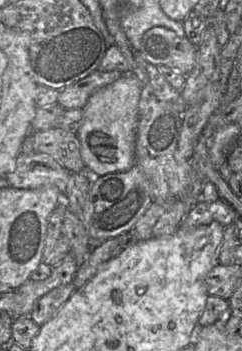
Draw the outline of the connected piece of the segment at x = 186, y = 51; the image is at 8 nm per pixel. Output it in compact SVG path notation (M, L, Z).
M155 26L144 33L140 52L155 66L165 65L188 75L195 66L197 46L166 27Z

